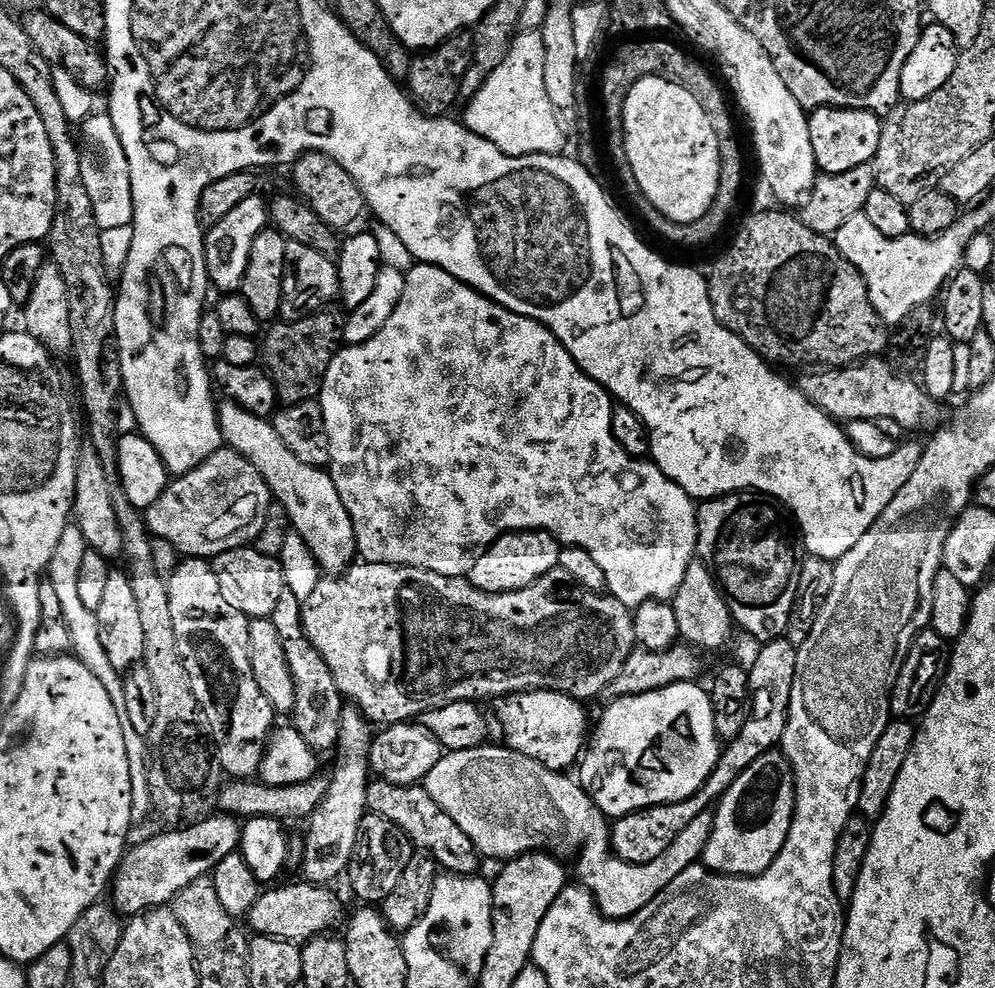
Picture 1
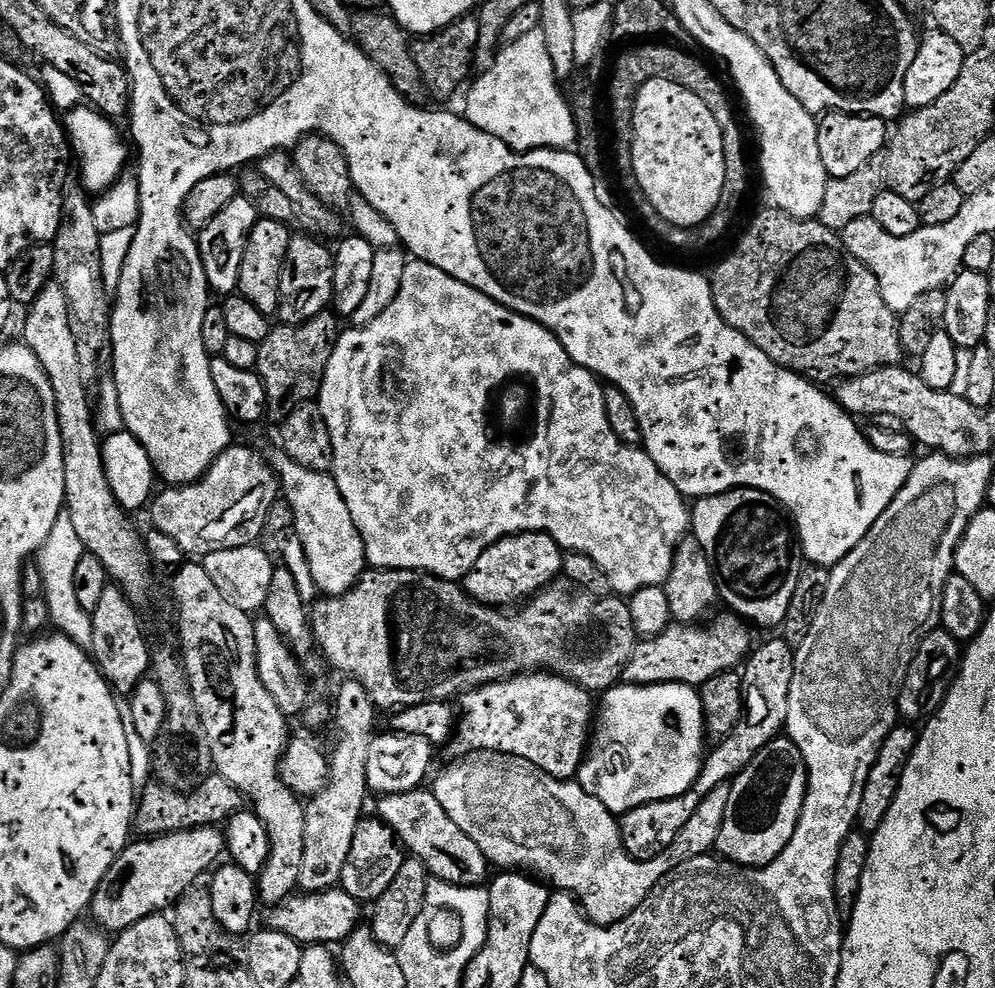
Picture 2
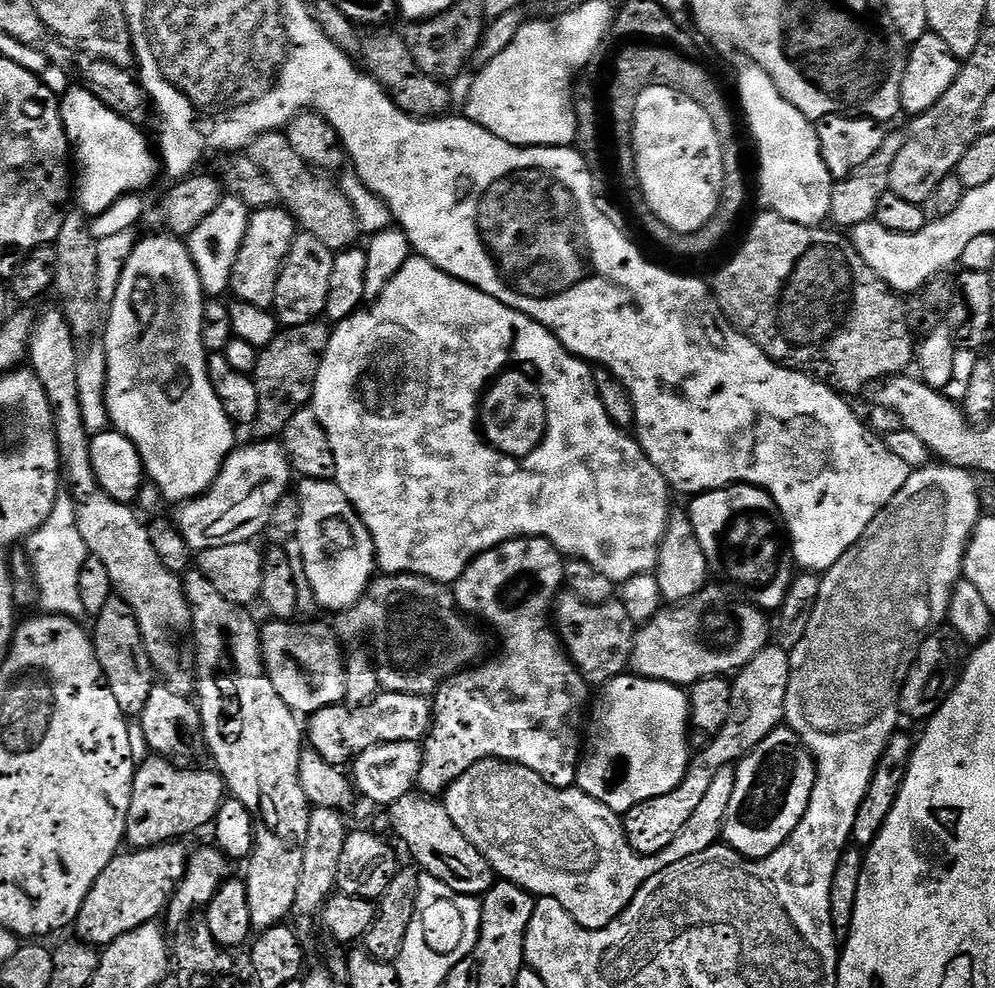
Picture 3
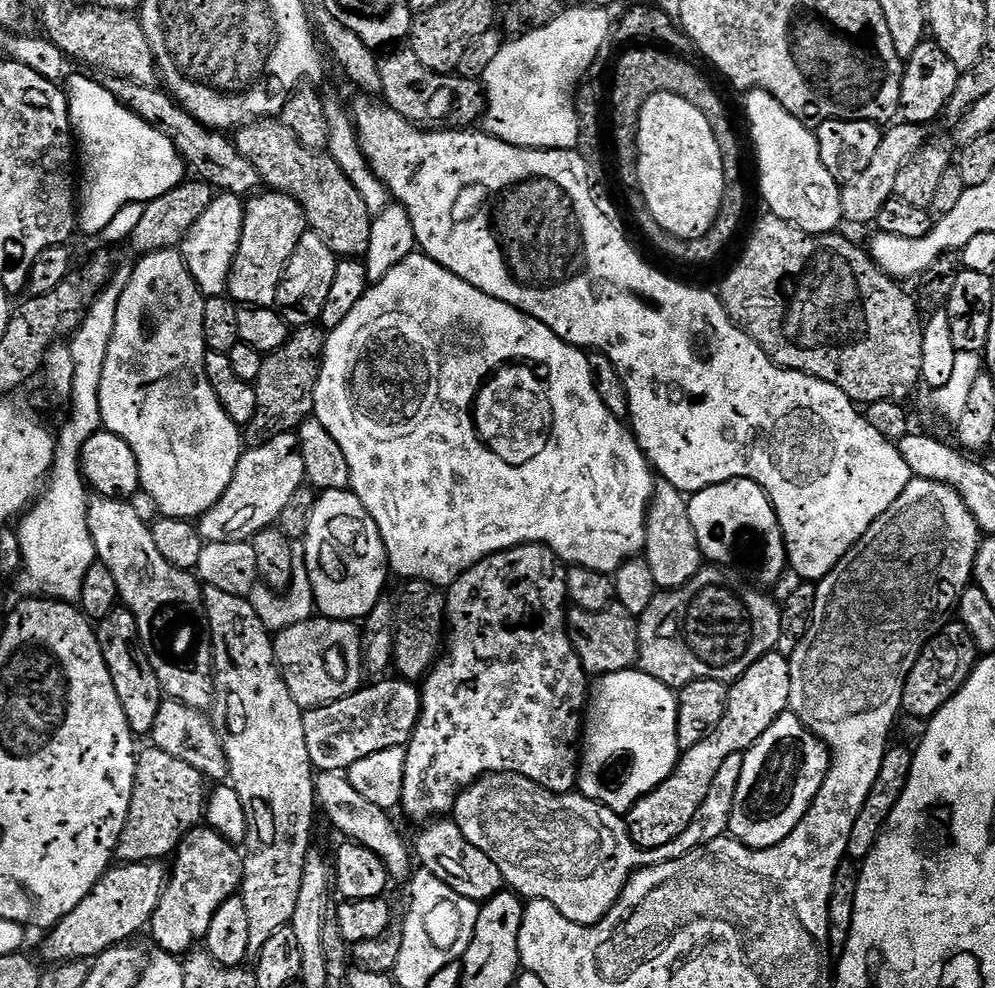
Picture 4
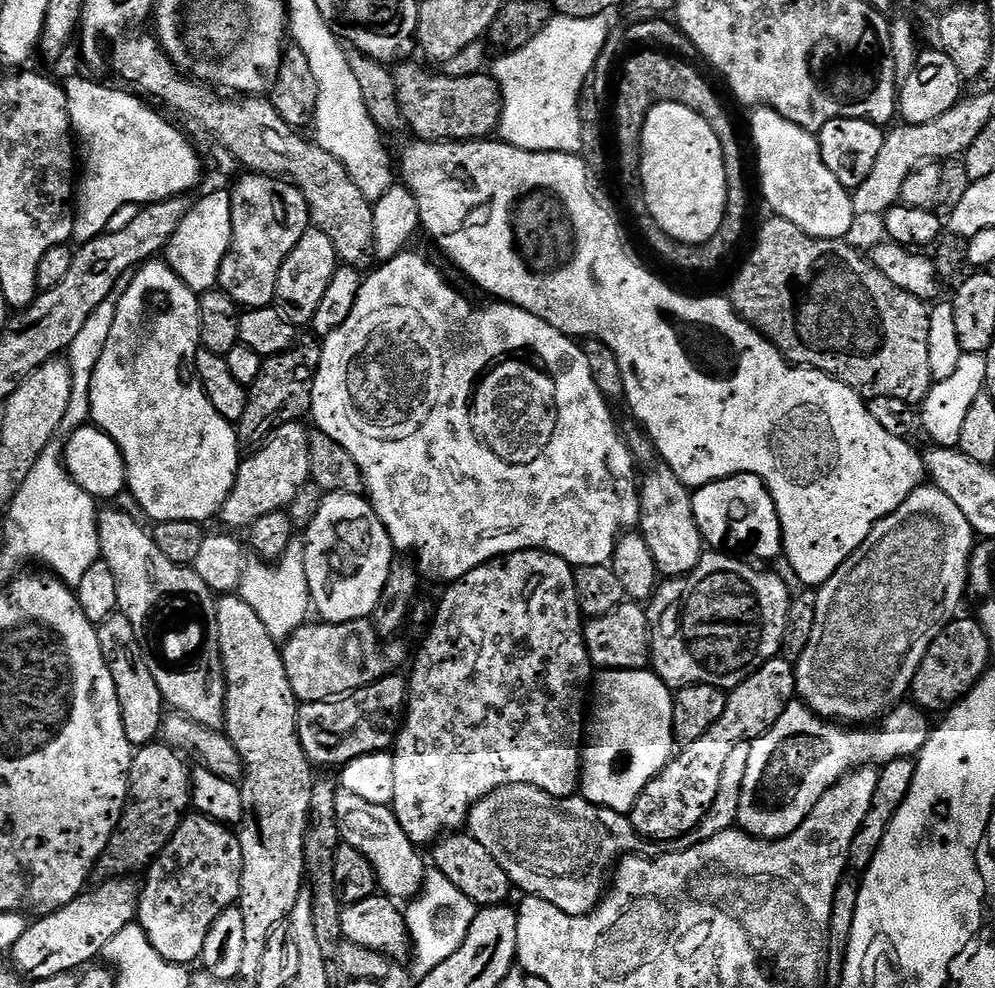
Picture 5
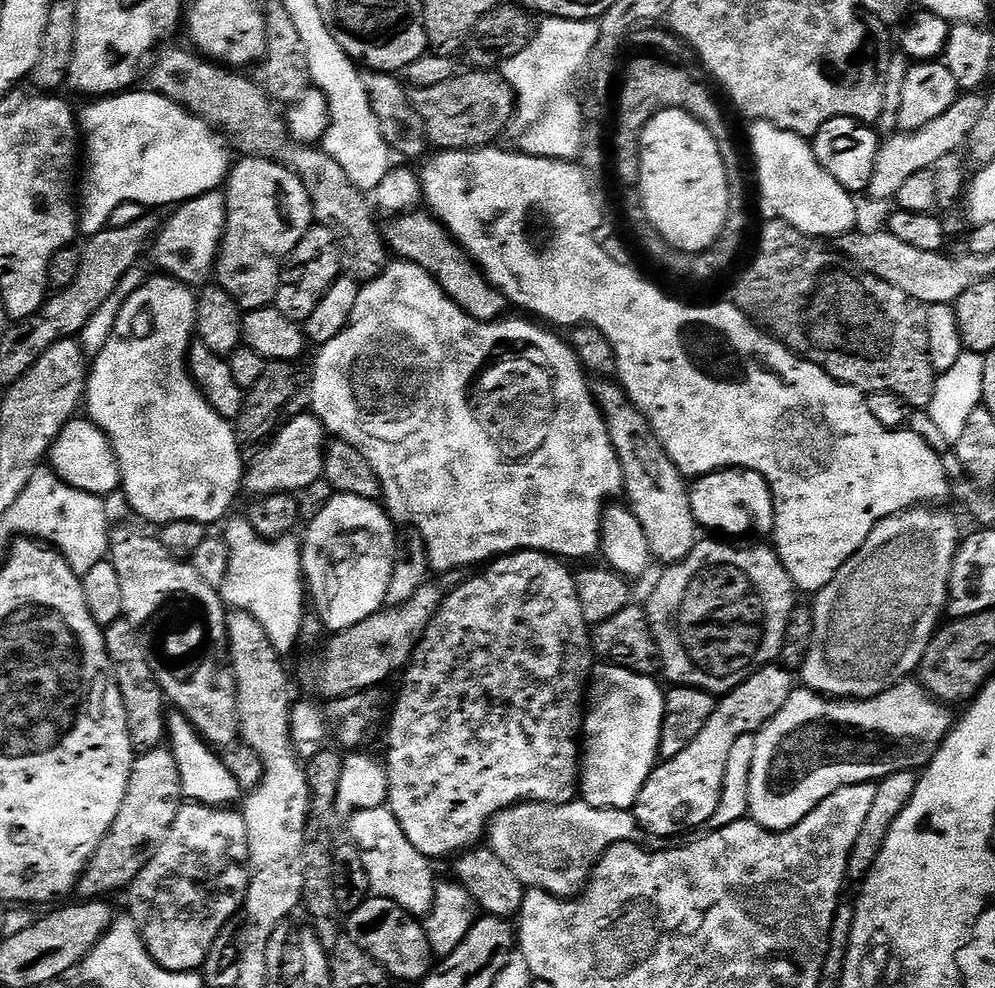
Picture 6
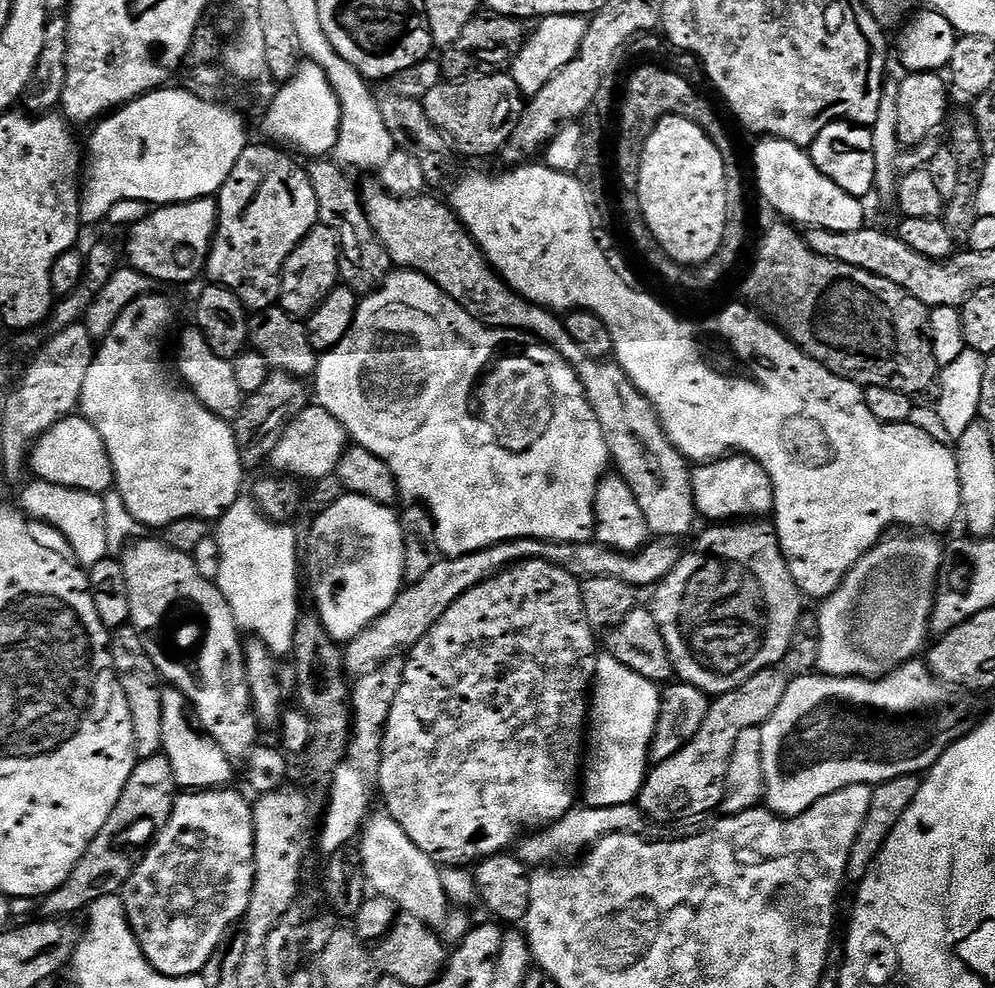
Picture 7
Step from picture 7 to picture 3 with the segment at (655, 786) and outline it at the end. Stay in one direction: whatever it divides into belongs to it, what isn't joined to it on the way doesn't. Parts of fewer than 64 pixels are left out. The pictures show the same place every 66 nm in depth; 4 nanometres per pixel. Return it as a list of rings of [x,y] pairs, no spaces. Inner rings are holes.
[[[769,646],[754,654],[748,665],[735,673],[730,718],[717,736],[711,737],[705,743],[708,745],[697,756],[695,753],[691,757],[688,773],[679,786],[670,790],[670,794],[650,798],[623,813],[624,833],[633,850],[642,856],[649,856],[668,848],[682,826],[694,818],[694,810],[698,810],[702,798],[706,798],[706,790],[713,784],[718,770],[722,770],[722,766],[739,765],[775,728],[781,727],[789,682],[790,652],[779,646]]]

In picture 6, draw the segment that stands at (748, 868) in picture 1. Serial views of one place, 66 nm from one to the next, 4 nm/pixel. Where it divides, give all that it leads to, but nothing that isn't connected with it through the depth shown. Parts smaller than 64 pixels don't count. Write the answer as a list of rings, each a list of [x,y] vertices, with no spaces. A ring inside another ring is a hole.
[[[912,678],[905,680],[902,684],[895,684],[890,690],[886,690],[869,700],[829,698],[821,696],[819,692],[812,692],[809,688],[797,687],[790,694],[790,698],[786,698],[786,706],[782,706],[782,710],[778,710],[778,714],[774,714],[774,718],[770,723],[765,728],[761,728],[756,736],[754,766],[750,770],[750,806],[748,807],[748,816],[755,824],[766,829],[767,832],[785,832],[794,826],[798,826],[798,822],[802,822],[802,818],[806,818],[806,814],[814,811],[823,800],[830,798],[830,794],[834,794],[839,788],[854,786],[855,784],[879,782],[885,776],[895,772],[911,772],[923,769],[932,760],[932,755],[940,749],[940,744],[948,736],[948,733],[952,731],[954,727],[954,715],[952,716],[952,712],[953,709],[949,705],[931,696],[923,684]]]

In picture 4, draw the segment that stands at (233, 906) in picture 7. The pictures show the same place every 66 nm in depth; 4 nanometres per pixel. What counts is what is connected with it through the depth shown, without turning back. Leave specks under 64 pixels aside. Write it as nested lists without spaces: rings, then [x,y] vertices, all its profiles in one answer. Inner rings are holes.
[[[201,826],[190,830],[190,834],[182,838],[170,863],[172,868],[170,864],[170,875],[167,877],[164,892],[160,895],[160,904],[152,915],[150,933],[152,932],[152,940],[159,951],[188,954],[199,945],[196,944],[199,940],[201,943],[207,937],[210,922],[214,922],[214,914],[218,914],[218,906],[222,906],[222,902],[226,902],[231,896],[241,891],[244,880],[244,858],[238,851],[237,845],[222,838],[222,834],[218,834],[213,828]]]

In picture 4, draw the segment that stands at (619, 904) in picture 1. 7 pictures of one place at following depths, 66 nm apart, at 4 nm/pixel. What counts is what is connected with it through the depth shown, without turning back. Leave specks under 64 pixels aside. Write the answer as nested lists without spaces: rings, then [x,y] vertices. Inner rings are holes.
[[[742,752],[730,754],[730,758],[722,762],[722,767],[710,786],[710,794],[706,794],[706,802],[700,807],[688,829],[661,848],[637,846],[628,833],[627,819],[621,813],[599,804],[597,800],[587,800],[579,794],[552,792],[538,782],[513,772],[494,772],[481,780],[475,780],[456,799],[454,819],[462,834],[466,834],[466,838],[474,842],[474,846],[478,846],[478,850],[482,850],[482,854],[486,854],[486,858],[490,858],[490,862],[498,866],[498,870],[502,870],[505,885],[517,896],[525,901],[550,902],[550,906],[554,906],[554,910],[558,910],[558,914],[562,914],[570,922],[591,928],[602,918],[606,918],[606,914],[618,902],[626,882],[635,872],[655,864],[665,864],[667,860],[682,858],[728,832],[730,814],[734,810],[734,794],[738,794],[743,765]]]

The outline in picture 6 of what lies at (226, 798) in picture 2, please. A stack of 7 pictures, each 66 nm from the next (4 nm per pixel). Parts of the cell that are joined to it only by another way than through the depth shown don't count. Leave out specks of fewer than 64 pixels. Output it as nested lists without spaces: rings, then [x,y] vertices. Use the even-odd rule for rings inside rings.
[[[159,746],[139,753],[132,761],[130,782],[126,786],[126,798],[122,798],[122,806],[118,809],[118,818],[114,818],[114,826],[110,826],[106,838],[102,838],[98,850],[89,858],[76,883],[75,895],[80,895],[77,897],[81,901],[104,900],[112,898],[108,896],[115,892],[127,890],[134,878],[142,874],[146,862],[154,858],[158,846],[162,846],[162,838],[170,834],[170,826],[174,826],[183,800],[178,762],[174,762],[172,751]]]

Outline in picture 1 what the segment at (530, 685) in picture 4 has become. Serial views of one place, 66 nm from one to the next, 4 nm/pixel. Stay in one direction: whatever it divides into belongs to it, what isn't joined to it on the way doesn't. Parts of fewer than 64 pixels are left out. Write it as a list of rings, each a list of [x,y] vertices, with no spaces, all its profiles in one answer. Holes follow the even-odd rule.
[[[543,530],[507,532],[481,552],[478,562],[469,570],[467,579],[478,590],[487,592],[513,592],[533,584],[538,578],[560,567],[562,545],[555,536]],[[517,692],[515,696],[503,697],[495,708],[504,731],[503,743],[511,751],[526,754],[526,758],[534,758],[534,762],[562,773],[567,773],[568,767],[581,759],[590,736],[590,720],[588,724],[581,701],[565,692]]]

